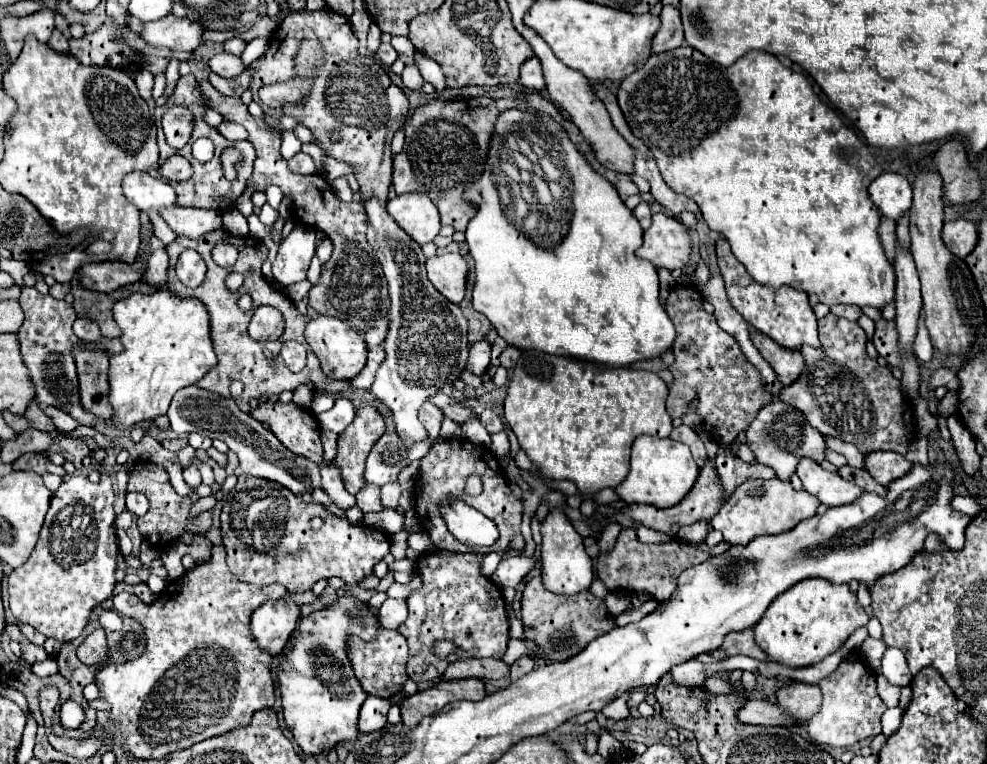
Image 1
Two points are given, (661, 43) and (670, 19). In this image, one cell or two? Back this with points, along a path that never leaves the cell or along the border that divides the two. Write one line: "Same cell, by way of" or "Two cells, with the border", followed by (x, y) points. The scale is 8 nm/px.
Same cell, by way of (664, 31)

